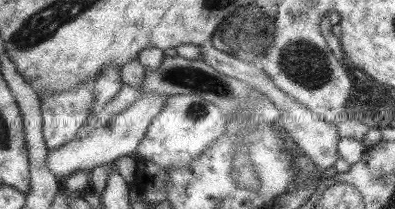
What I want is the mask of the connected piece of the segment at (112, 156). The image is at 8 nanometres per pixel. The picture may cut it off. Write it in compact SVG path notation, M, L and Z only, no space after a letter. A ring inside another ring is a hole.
M144 92L126 111L120 115L116 114L108 122L90 130L84 138L69 140L56 149L46 151L44 166L57 180L62 181L69 175L74 175L78 170L90 171L91 168L108 165L120 156L128 156L138 146L139 140L146 133L148 123L163 108L165 98L166 96L160 96L156 92L148 92L148 94Z

